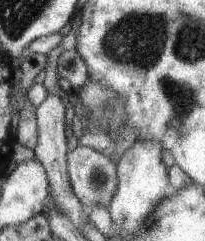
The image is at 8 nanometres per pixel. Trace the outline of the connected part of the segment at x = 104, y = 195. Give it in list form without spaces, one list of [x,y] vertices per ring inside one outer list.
[[[81,144],[68,154],[68,158],[73,192],[87,212],[96,204],[109,206],[118,187],[118,162]]]

